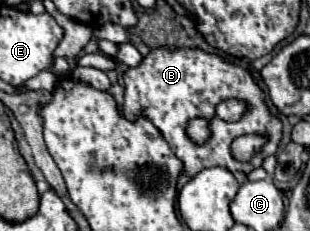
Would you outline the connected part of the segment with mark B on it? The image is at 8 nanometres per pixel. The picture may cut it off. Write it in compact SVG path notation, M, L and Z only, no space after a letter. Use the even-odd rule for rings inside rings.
M188 47L152 49L138 67L126 69L124 87L126 87L124 117L126 119L140 119L140 117L150 119L154 127L158 127L162 137L170 143L170 147L174 147L174 155L182 159L182 165L184 165L182 173L188 177L194 177L196 173L208 167L224 167L224 169L230 169L232 173L236 171L250 173L262 167L262 161L268 155L276 153L278 143L282 139L282 123L278 117L270 113L268 105L264 103L264 93L254 81L254 77L250 75L250 71L216 53L206 53L202 49L188 49ZM228 99L246 101L248 105L246 115L242 115L240 121L226 123L214 115L214 107ZM194 117L212 119L212 125L210 125L212 139L200 147L196 147L184 133L186 123ZM244 133L262 133L270 139L260 151L260 155L254 157L250 163L240 163L230 153L232 139Z

